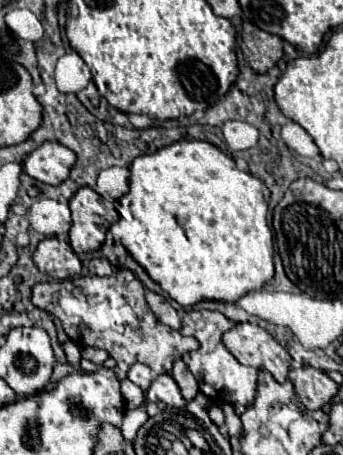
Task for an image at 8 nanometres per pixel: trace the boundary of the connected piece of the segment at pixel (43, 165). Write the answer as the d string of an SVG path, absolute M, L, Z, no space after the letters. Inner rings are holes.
M43 143L31 151L23 163L23 171L47 185L59 185L69 177L77 155L61 143Z

